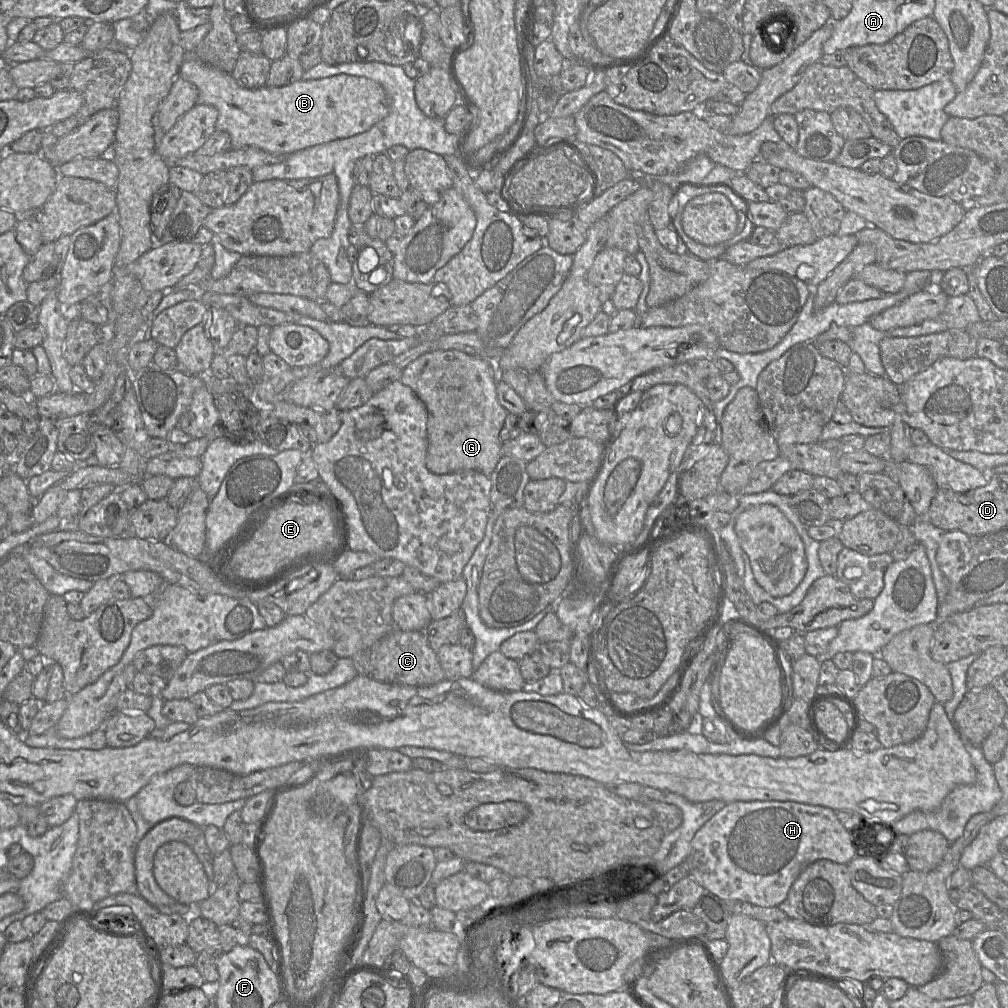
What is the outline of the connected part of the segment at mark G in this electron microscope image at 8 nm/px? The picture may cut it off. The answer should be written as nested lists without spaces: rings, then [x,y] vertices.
[[[433,350],[406,366],[400,382],[414,391],[427,410],[427,469],[437,475],[477,470],[489,476],[502,456],[499,433],[509,413],[497,398],[496,364],[459,350]]]

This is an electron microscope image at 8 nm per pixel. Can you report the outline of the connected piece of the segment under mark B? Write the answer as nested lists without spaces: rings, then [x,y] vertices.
[[[186,52],[179,75],[197,87],[197,104],[211,105],[218,110],[216,129],[230,135],[232,148],[256,147],[272,154],[289,155],[312,146],[363,133],[383,120],[390,111],[389,97],[379,83],[348,74],[300,80],[282,87],[247,89],[239,86],[231,74],[205,64],[194,52]]]

